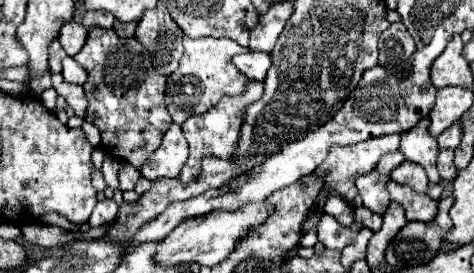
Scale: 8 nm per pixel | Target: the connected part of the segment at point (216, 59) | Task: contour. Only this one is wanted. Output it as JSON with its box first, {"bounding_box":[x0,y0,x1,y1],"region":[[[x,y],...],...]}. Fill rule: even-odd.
{"bounding_box":[165,38,249,124],"region":[[[183,38],[185,54],[179,62],[177,72],[173,72],[167,78],[165,88],[165,106],[171,114],[171,120],[177,124],[183,124],[189,116],[203,114],[211,110],[223,96],[237,96],[245,92],[245,86],[249,78],[239,72],[233,64],[233,56],[245,52],[247,48],[241,48],[239,44],[233,44],[229,38]]]}

